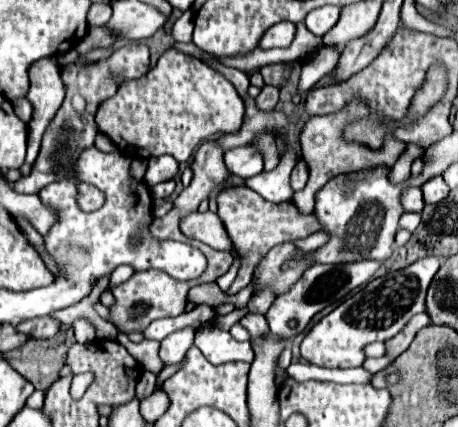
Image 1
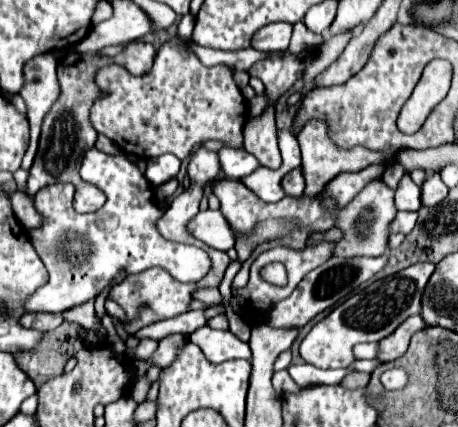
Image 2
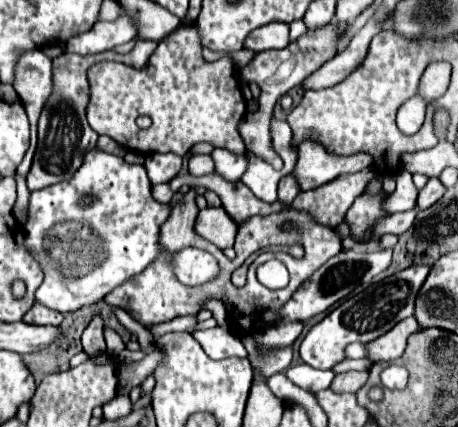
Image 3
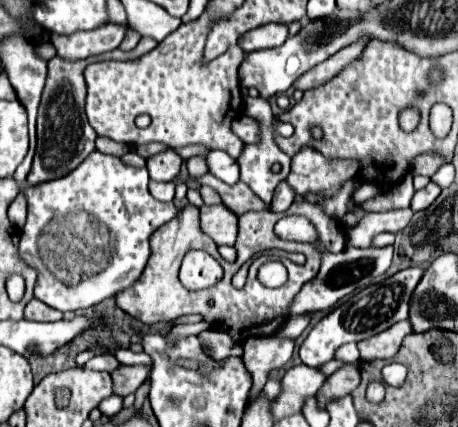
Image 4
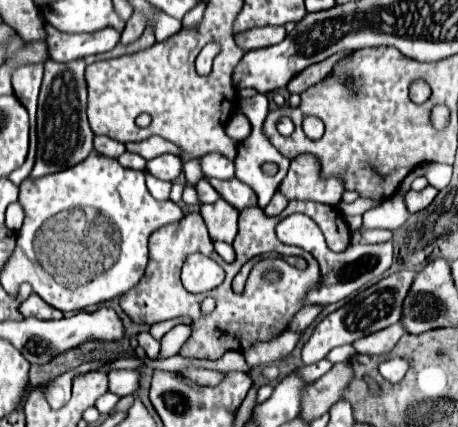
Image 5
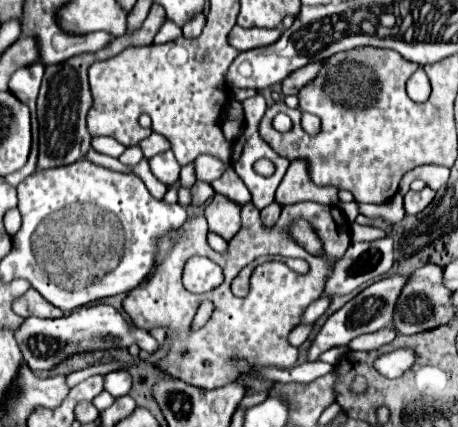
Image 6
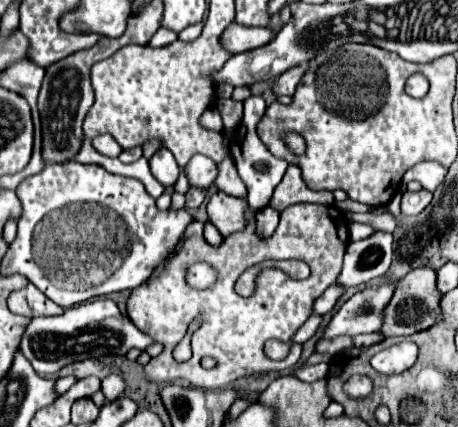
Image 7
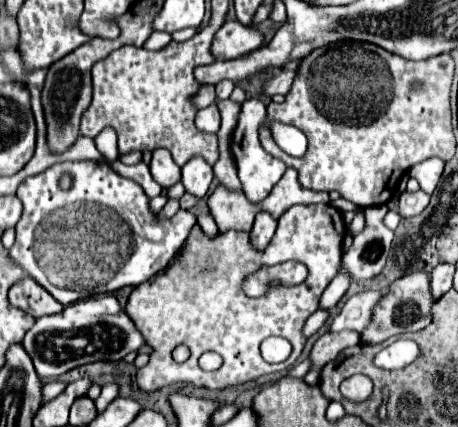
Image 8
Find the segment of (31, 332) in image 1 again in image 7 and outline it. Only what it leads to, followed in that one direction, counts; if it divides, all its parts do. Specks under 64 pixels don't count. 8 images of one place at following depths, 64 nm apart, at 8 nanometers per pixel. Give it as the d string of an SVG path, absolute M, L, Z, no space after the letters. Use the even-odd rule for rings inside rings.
M28 284L26 288L14 292L8 298L8 308L20 316L58 316L64 310L56 306L52 300L48 300L34 284Z

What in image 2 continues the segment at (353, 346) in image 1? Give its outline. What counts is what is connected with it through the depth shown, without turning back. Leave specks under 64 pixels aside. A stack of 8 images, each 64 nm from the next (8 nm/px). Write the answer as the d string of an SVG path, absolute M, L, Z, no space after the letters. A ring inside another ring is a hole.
M420 262L398 274L376 280L362 292L336 306L324 320L312 326L300 344L300 356L316 368L348 368L356 356L352 348L360 342L380 342L390 336L408 316L420 314L420 300L436 264Z

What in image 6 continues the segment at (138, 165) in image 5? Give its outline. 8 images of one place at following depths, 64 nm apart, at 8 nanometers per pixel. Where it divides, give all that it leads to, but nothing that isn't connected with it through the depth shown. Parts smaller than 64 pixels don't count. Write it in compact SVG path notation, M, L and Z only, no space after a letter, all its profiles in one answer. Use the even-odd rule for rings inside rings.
M130 146L130 148L126 148L126 152L118 158L122 164L128 164L128 166L136 166L140 160L142 160L144 156L142 156L142 150L138 148L138 146Z

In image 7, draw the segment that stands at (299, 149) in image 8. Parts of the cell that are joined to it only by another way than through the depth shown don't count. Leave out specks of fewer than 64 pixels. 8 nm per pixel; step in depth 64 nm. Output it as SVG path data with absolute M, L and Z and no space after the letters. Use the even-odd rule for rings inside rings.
M294 132L286 134L286 144L294 154L302 154L304 152L304 138L300 134L294 134Z

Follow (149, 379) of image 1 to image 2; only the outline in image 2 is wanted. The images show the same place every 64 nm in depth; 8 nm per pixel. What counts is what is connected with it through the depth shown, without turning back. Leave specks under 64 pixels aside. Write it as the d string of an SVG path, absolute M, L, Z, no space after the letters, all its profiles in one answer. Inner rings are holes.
M144 374L144 376L140 376L140 378L134 382L134 386L132 386L132 390L130 390L130 396L132 396L136 402L144 402L146 396L148 396L148 390L150 390L150 380L148 380L148 376Z

